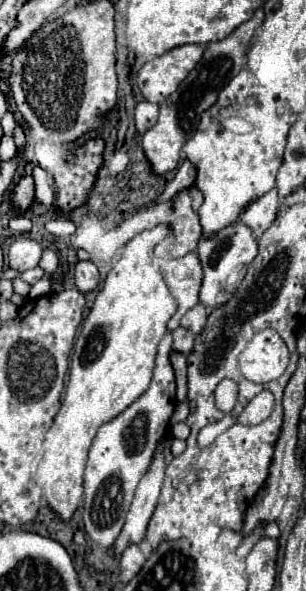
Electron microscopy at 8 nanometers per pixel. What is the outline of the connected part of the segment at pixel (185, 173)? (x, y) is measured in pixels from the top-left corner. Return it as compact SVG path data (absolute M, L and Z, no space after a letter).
M184 160L182 164L180 164L180 168L178 168L178 172L176 172L176 176L174 176L174 180L166 186L166 190L152 202L152 204L160 204L160 202L168 202L168 198L172 198L176 192L180 192L180 190L184 190L184 188L188 188L188 186L192 186L196 182L196 168L188 162L188 160Z

